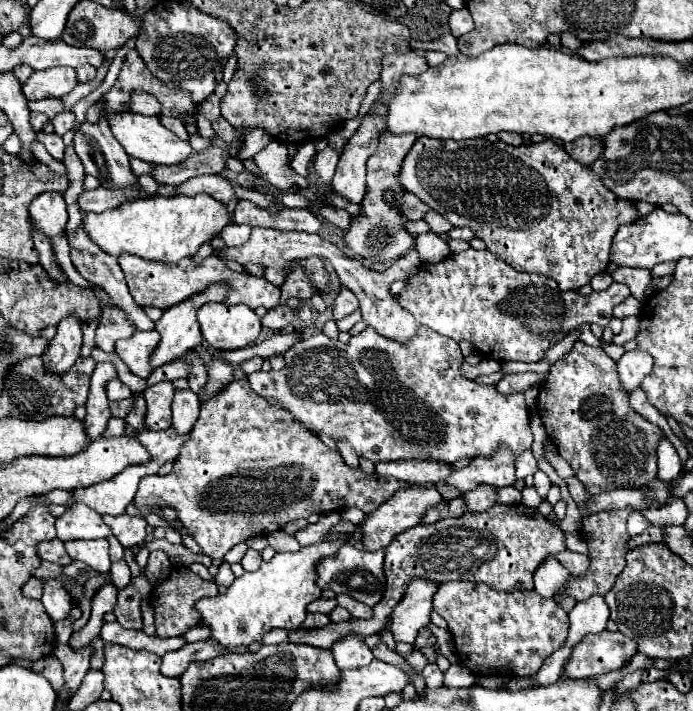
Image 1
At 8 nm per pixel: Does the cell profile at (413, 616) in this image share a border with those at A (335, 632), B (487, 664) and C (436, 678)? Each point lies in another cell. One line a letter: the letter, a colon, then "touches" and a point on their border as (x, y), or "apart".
A: touches (407, 588)
B: touches (433, 596)
C: apart

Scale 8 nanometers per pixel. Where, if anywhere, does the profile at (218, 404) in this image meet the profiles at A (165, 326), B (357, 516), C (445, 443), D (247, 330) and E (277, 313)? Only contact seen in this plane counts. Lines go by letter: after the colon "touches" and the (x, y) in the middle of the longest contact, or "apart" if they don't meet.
A: apart
B: touches (355, 507)
C: touches (298, 421)
D: apart
E: apart

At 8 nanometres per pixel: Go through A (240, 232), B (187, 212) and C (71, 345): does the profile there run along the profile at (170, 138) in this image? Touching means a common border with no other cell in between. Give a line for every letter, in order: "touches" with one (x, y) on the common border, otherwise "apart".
A: apart
B: apart
C: apart

